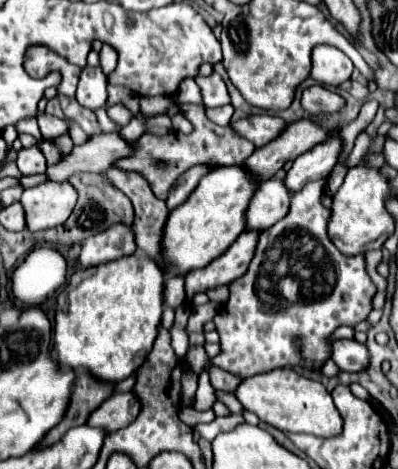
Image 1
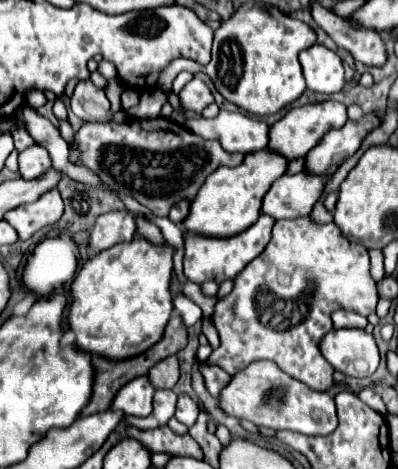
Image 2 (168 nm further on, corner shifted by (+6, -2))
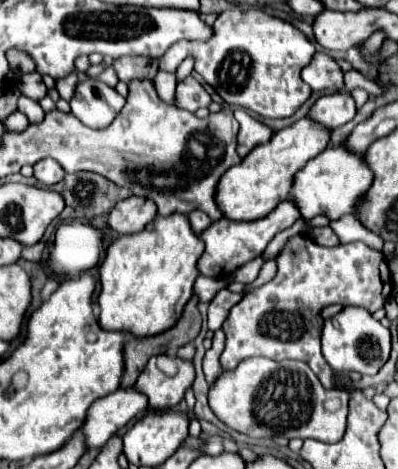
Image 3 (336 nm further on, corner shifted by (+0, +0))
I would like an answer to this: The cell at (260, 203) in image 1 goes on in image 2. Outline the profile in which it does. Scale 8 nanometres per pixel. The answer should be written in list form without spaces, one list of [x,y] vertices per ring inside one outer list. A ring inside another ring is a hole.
[[[306,172],[294,176],[280,176],[262,200],[262,214],[272,216],[274,220],[298,218],[312,212],[312,206],[324,190],[326,176],[312,176]]]

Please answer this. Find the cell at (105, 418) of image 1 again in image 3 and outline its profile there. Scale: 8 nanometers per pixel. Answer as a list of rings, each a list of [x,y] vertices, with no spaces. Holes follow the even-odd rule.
[[[152,356],[136,382],[136,390],[148,396],[152,408],[174,408],[184,398],[184,392],[192,386],[194,378],[196,372],[192,360],[178,358],[178,374],[166,376],[158,370],[156,356]]]

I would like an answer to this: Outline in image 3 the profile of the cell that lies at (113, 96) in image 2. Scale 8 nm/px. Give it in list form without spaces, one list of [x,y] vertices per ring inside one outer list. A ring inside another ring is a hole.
[[[142,56],[120,58],[114,62],[114,68],[122,82],[130,82],[136,78],[154,78],[154,72],[158,72],[158,62]]]

